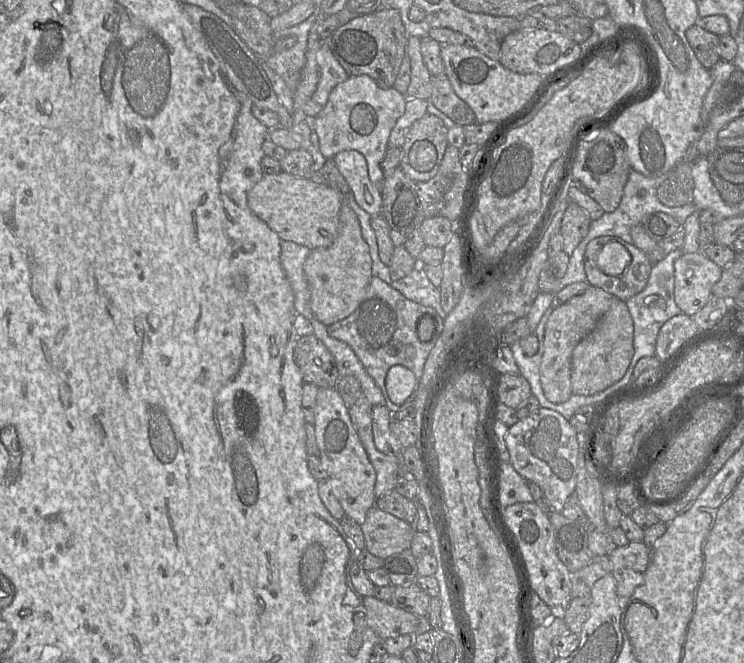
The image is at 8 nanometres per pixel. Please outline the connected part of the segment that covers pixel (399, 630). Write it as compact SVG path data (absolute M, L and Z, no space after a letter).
M374 596L363 597L368 626L380 640L400 635L414 635L419 626L419 618L391 603Z

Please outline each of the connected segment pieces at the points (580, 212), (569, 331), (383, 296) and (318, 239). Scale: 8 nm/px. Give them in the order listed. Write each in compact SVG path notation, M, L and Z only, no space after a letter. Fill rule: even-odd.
M570 202L566 208L560 227L563 238L563 252L569 257L581 240L587 235L591 219L578 204Z
M589 286L582 294L576 295L556 307L548 318L544 332L544 352L540 364L540 382L545 397L552 403L563 403L572 395L571 391L571 357L576 345L596 327L599 319L610 308L613 295L601 288Z
M378 277L370 280L367 291L358 307L345 319L327 327L330 337L345 342L353 350L365 371L381 390L385 406L390 412L409 407L418 392L424 364L443 330L444 319L435 309L415 303L405 298L399 291ZM422 315L431 316L437 323L434 336L428 343L418 340L416 325ZM401 365L413 372L416 385L413 393L402 403L394 404L387 395L385 379L390 367Z
M283 171L264 175L247 194L248 207L281 240L315 249L330 246L338 234L339 214L344 194L330 184L319 184Z

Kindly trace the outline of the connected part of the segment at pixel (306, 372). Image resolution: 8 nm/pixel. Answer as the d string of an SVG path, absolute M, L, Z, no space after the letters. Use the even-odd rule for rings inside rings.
M315 335L297 338L293 359L304 383L312 383L319 389L335 388L339 378L335 359Z

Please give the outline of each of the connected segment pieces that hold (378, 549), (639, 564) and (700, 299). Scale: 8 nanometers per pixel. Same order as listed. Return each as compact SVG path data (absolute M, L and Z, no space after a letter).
M375 505L368 510L361 529L365 549L382 559L410 549L415 533L413 524L382 511Z
M631 541L609 553L619 598L630 598L634 590L643 584L650 557L651 547L643 541Z
M700 251L682 254L675 261L674 299L684 314L693 316L706 305L722 270Z

